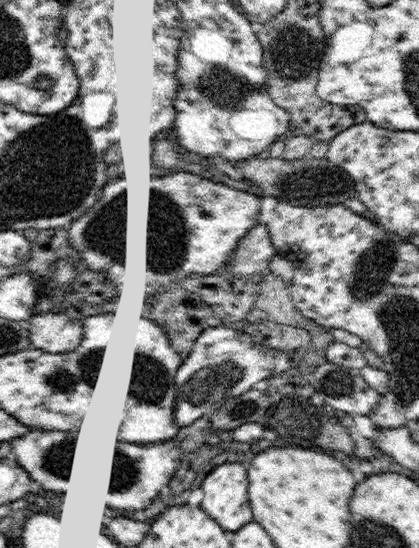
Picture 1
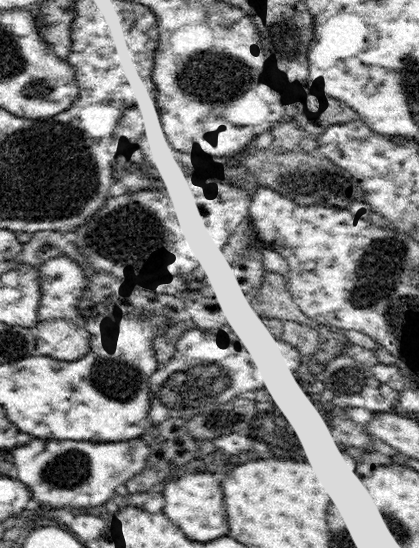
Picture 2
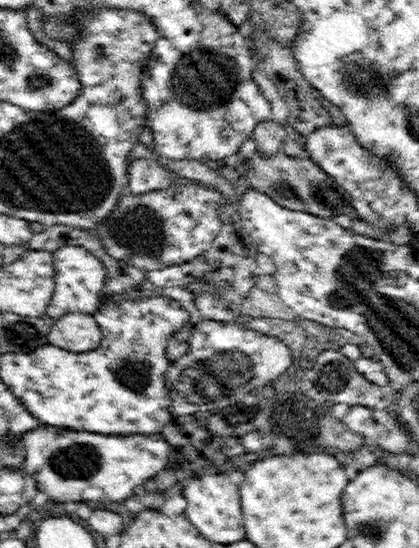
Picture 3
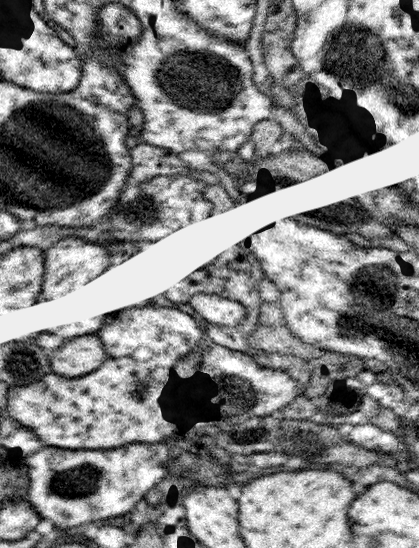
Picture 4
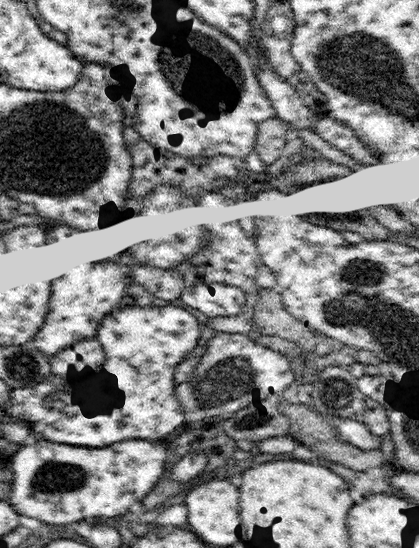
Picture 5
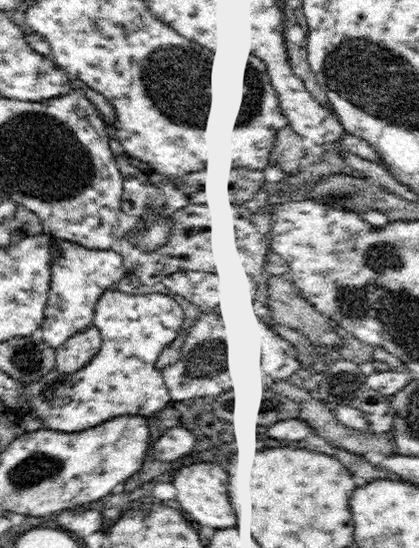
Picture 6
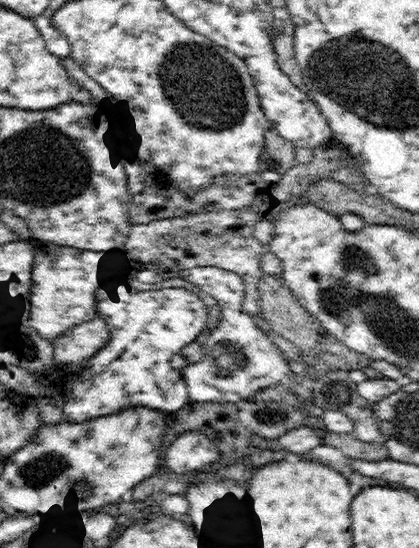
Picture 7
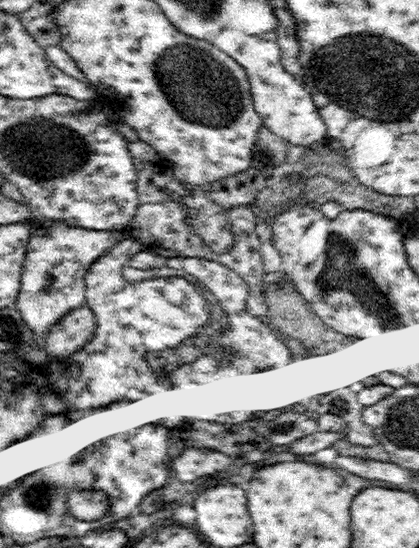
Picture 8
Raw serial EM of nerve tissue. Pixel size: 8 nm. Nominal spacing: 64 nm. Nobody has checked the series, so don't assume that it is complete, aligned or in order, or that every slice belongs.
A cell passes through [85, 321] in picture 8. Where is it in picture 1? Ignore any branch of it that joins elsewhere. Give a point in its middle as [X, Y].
[54, 332]

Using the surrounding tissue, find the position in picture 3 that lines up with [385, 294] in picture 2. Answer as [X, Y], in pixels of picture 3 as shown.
[367, 294]

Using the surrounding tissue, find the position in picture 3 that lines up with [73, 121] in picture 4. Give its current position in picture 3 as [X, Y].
[71, 134]

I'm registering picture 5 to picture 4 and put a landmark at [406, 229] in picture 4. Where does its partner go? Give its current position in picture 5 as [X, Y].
[399, 226]

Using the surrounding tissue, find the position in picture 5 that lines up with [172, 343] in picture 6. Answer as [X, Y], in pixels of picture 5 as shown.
[192, 361]

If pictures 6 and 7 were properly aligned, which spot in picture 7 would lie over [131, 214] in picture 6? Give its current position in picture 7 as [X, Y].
[140, 217]

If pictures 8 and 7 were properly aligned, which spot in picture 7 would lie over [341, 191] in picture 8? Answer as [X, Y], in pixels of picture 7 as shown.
[358, 202]

